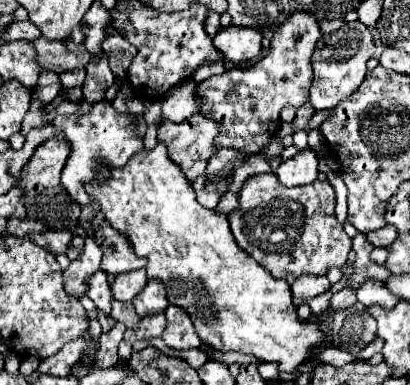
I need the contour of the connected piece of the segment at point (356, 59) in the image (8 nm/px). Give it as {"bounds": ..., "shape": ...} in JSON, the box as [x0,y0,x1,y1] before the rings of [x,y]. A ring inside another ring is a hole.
{"bounds":[310,19,374,111],"shape":[[[360,19],[348,21],[338,31],[324,37],[322,43],[316,45],[316,51],[312,55],[312,67],[314,67],[314,81],[310,87],[312,107],[316,111],[332,109],[336,107],[336,103],[356,93],[366,75],[366,61],[372,55],[374,55],[372,35],[370,35],[370,29]]]}

